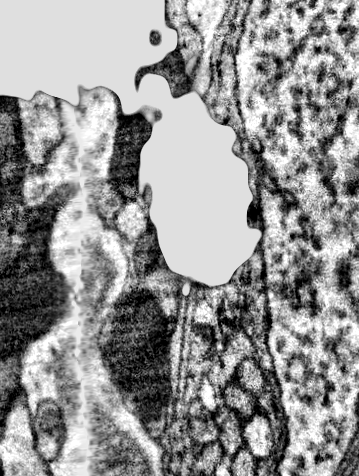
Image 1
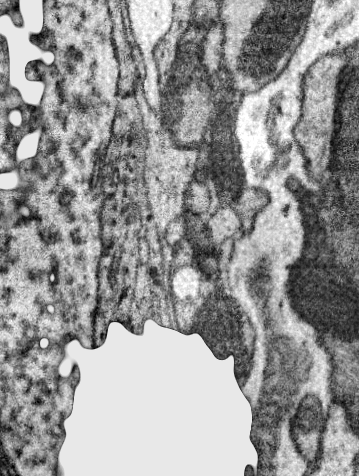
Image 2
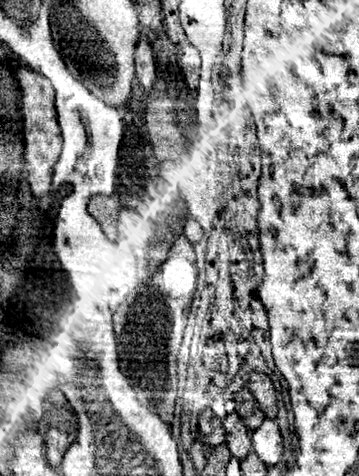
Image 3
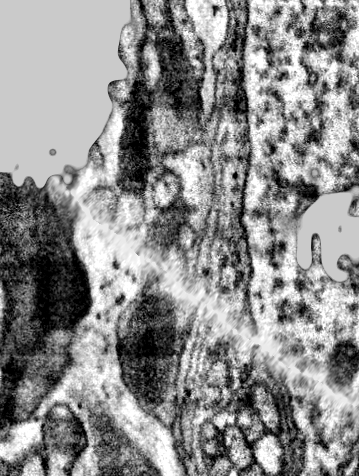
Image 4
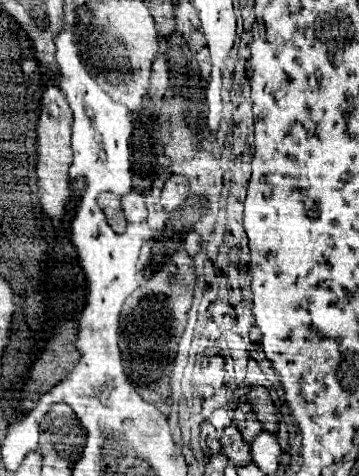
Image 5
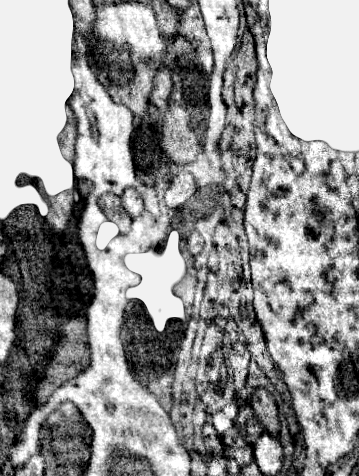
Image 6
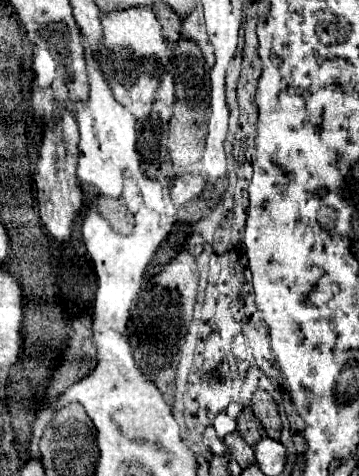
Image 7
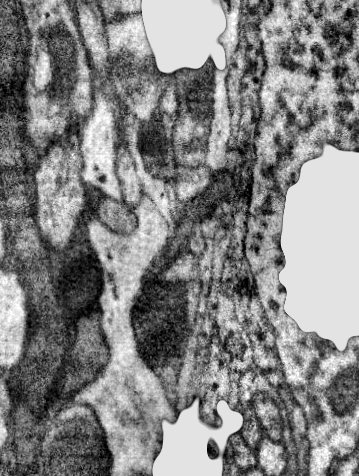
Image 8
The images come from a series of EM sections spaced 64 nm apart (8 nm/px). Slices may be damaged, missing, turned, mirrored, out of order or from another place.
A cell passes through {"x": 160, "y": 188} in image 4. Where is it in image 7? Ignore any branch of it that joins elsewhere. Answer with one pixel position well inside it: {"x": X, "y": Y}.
{"x": 189, "y": 186}

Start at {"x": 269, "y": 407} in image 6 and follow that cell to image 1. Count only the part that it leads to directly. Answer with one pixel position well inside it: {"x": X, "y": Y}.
{"x": 250, "y": 376}

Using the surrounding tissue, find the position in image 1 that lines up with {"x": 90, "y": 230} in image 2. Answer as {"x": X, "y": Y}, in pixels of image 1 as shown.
{"x": 267, "y": 223}

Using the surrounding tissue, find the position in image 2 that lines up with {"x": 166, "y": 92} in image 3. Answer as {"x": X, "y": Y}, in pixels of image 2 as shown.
{"x": 186, "y": 86}

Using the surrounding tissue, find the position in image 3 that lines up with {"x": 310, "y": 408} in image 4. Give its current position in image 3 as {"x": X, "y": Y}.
{"x": 310, "y": 399}

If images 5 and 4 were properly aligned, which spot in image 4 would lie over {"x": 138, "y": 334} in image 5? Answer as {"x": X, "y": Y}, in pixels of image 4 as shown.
{"x": 143, "y": 338}

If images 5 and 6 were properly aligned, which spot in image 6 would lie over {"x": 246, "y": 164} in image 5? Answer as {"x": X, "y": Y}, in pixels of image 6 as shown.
{"x": 246, "y": 164}

